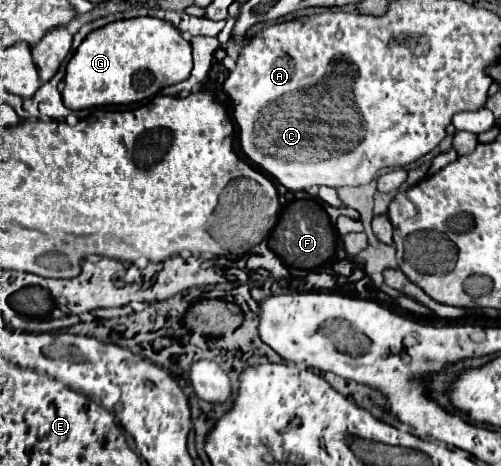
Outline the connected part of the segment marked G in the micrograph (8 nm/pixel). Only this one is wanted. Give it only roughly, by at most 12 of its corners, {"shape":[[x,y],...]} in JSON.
{"shape":[[159,18],[93,30],[67,64],[69,110],[183,82],[191,44]]}

